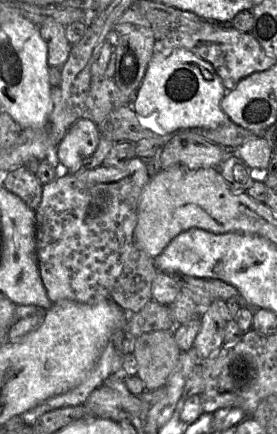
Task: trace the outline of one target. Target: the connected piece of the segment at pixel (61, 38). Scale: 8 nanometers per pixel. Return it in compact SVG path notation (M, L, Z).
M48 19L38 26L39 33L47 45L48 65L61 68L67 61L72 45L66 38L65 26Z

